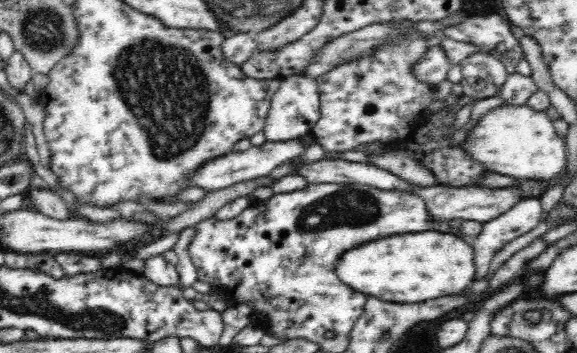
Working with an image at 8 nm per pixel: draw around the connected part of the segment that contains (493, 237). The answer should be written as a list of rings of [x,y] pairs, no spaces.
[[[527,198],[516,203],[499,217],[484,223],[481,233],[471,241],[467,241],[475,249],[477,279],[487,275],[493,257],[504,245],[537,227],[541,217],[543,217],[541,198]]]

